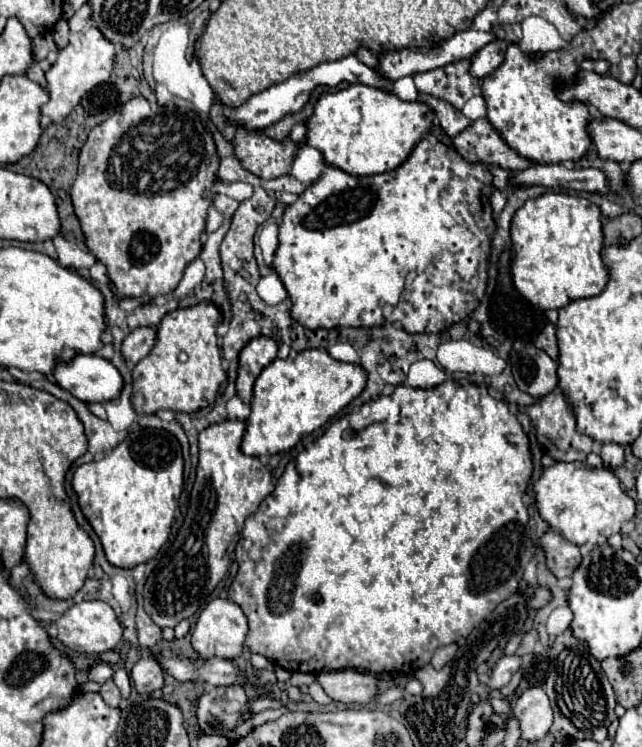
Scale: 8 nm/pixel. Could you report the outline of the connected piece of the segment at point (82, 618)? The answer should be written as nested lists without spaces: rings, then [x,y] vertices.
[[[80,602],[70,606],[60,618],[56,618],[52,622],[52,626],[56,626],[58,634],[56,638],[74,652],[80,654],[102,654],[108,652],[112,648],[116,648],[116,644],[122,640],[122,626],[114,616],[114,610],[106,604],[106,602]]]

